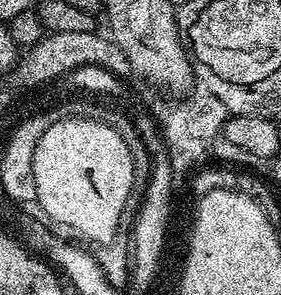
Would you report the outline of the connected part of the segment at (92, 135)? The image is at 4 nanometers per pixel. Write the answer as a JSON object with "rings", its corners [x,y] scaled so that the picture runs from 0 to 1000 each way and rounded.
{"rings":[[[181,407],[171,444],[157,444],[157,458],[142,471],[142,485],[128,485],[128,525],[114,553],[114,580],[128,607],[128,661],[132,688],[167,722],[181,753],[210,749],[221,763],[238,763],[249,776],[267,776],[278,790],[295,790],[306,803],[324,803],[335,817],[363,817],[359,824],[388,824],[416,793],[423,729],[413,722],[413,702],[431,702],[445,688],[456,654],[473,647],[473,620],[463,617],[463,532],[441,529],[434,505],[434,478],[406,468],[406,451],[384,447],[384,431],[367,424],[335,424],[331,417],[242,417],[224,424],[214,410]]]}

